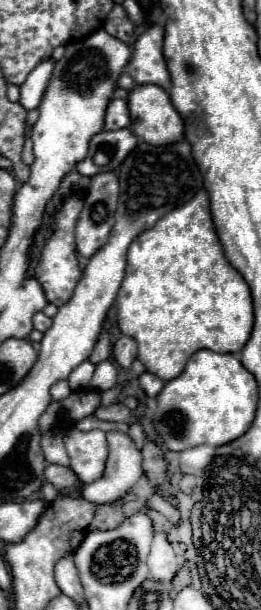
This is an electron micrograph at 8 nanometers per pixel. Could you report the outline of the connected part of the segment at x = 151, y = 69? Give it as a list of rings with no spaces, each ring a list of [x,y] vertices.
[[[155,24],[137,38],[131,60],[125,66],[125,72],[135,84],[157,84],[163,90],[171,88],[171,78],[163,58],[163,34],[165,28]]]

